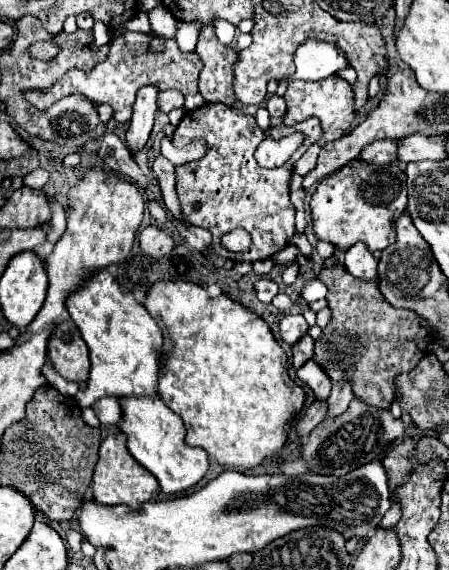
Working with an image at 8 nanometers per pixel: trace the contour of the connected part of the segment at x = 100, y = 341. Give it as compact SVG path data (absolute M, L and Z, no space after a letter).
M107 269L89 275L85 283L67 297L65 307L81 331L91 359L87 387L75 395L79 407L91 407L91 403L103 395L157 395L155 379L159 377L161 331L147 309L137 303L131 293L121 289Z

